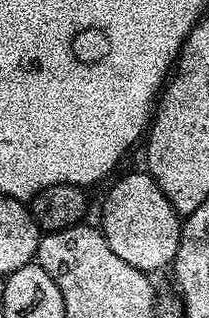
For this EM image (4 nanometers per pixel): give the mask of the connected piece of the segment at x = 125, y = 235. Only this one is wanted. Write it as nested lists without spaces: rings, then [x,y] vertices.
[[[148,170],[133,171],[125,175],[105,195],[105,204],[101,207],[99,230],[107,245],[127,265],[146,273],[161,271],[170,266],[179,249],[182,216],[163,197],[163,189],[149,176]]]

